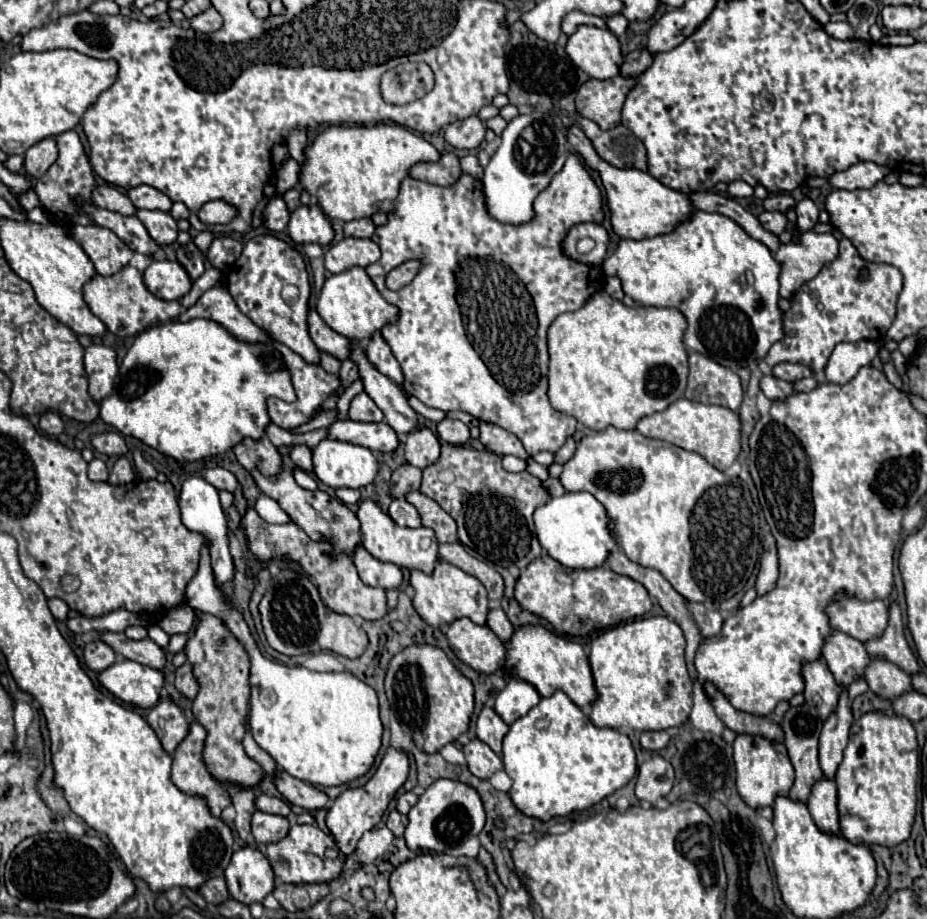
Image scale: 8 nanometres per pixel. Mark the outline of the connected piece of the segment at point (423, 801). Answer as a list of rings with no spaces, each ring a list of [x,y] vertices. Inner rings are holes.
[[[440,778],[420,796],[414,808],[408,812],[408,826],[404,832],[410,850],[426,852],[448,852],[462,846],[472,836],[478,836],[486,822],[486,812],[482,808],[482,798],[474,788],[458,780]]]

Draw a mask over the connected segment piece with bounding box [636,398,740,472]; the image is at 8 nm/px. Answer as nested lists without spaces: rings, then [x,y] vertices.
[[[680,398],[674,404],[670,404],[664,412],[642,418],[636,430],[644,434],[646,438],[664,440],[682,450],[698,452],[702,458],[706,458],[714,468],[722,472],[728,466],[732,466],[732,462],[740,454],[740,418],[736,412],[722,408],[722,406],[700,404],[700,402]]]

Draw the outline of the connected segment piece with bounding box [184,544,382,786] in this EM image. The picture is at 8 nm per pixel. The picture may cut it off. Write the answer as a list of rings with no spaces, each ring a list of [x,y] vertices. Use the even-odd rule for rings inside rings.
[[[204,544],[200,568],[184,590],[184,604],[196,612],[218,616],[244,644],[250,656],[250,730],[254,740],[276,760],[278,768],[314,786],[342,786],[364,776],[380,750],[382,722],[376,692],[350,672],[312,672],[304,666],[284,666],[260,654],[242,612],[218,588]]]

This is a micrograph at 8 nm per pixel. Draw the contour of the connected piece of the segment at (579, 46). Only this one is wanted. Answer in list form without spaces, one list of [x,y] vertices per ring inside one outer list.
[[[578,26],[566,42],[566,54],[580,70],[598,80],[614,78],[620,72],[620,42],[606,28]]]

